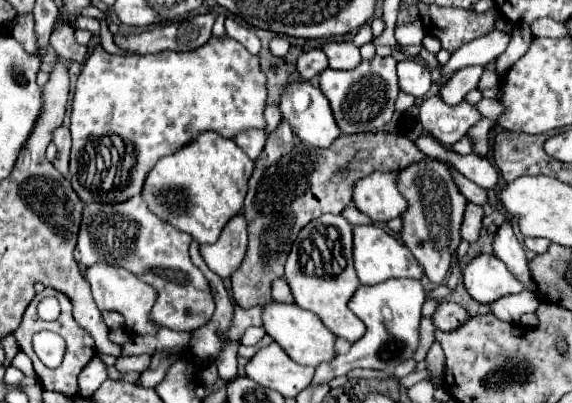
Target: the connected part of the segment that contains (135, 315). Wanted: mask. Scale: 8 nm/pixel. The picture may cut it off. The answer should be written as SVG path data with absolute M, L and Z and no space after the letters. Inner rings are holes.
M98 262L88 267L85 277L92 287L92 295L94 295L98 309L118 311L124 317L124 323L126 323L124 329L128 335L156 335L160 331L160 327L156 327L150 321L150 311L152 311L156 295L158 295L154 287L146 285L142 279L138 279L136 275L126 269L106 262Z

